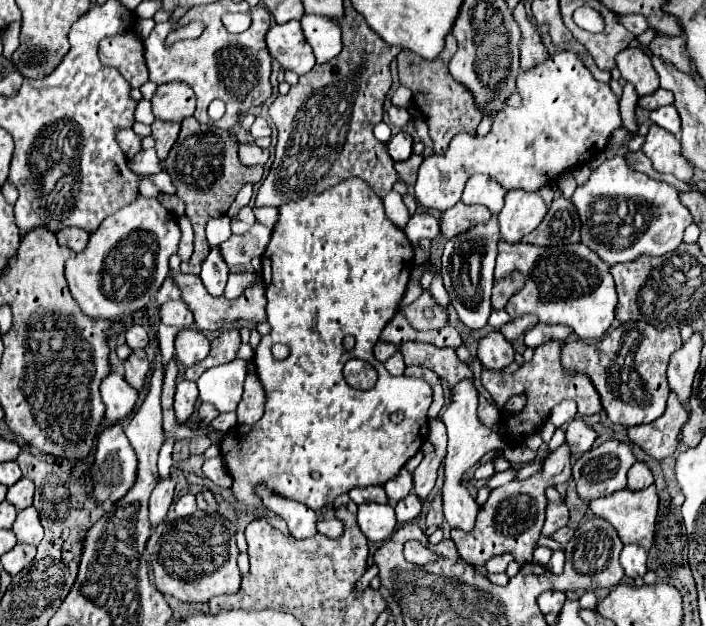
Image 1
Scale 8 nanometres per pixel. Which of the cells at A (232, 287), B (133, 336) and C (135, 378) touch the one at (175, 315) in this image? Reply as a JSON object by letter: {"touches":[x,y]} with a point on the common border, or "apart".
{"A":"apart","B":"apart","C":"apart"}

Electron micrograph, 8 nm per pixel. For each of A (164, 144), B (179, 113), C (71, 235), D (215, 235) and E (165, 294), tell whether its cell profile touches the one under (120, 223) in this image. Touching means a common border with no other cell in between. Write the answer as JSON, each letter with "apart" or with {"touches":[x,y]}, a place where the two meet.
{"A":"apart","B":"apart","C":{"touches":[86,245]},"D":"apart","E":{"touches":[160,286]}}

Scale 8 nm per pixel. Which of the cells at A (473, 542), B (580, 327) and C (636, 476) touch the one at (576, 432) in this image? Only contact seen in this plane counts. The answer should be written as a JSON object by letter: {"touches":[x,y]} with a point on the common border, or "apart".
{"A":{"touches":[568,447]},"B":"apart","C":"apart"}

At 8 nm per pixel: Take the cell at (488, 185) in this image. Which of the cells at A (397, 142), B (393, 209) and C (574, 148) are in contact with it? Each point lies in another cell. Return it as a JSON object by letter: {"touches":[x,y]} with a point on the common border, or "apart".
{"A":"apart","B":"apart","C":{"touches":[486,175]}}

